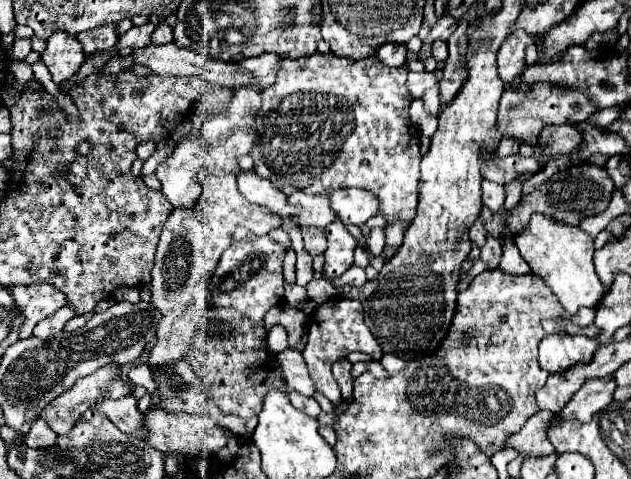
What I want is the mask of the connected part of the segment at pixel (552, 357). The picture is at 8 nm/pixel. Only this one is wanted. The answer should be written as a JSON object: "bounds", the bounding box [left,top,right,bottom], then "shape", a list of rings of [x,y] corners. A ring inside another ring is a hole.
{"bounds":[540,334,598,374],"shape":[[[552,334],[540,342],[540,366],[548,374],[564,374],[574,364],[588,364],[598,346],[588,336]]]}

